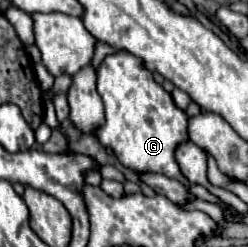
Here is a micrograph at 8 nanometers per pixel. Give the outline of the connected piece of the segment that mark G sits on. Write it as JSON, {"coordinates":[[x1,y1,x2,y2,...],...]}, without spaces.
{"coordinates":[[112,53,98,67,98,93,106,107,106,119,94,129,94,137,102,147,110,147,118,161,132,171,154,171,190,185,174,159,178,143,186,141,186,113,180,111,170,93,166,93,150,71,130,53]]}

